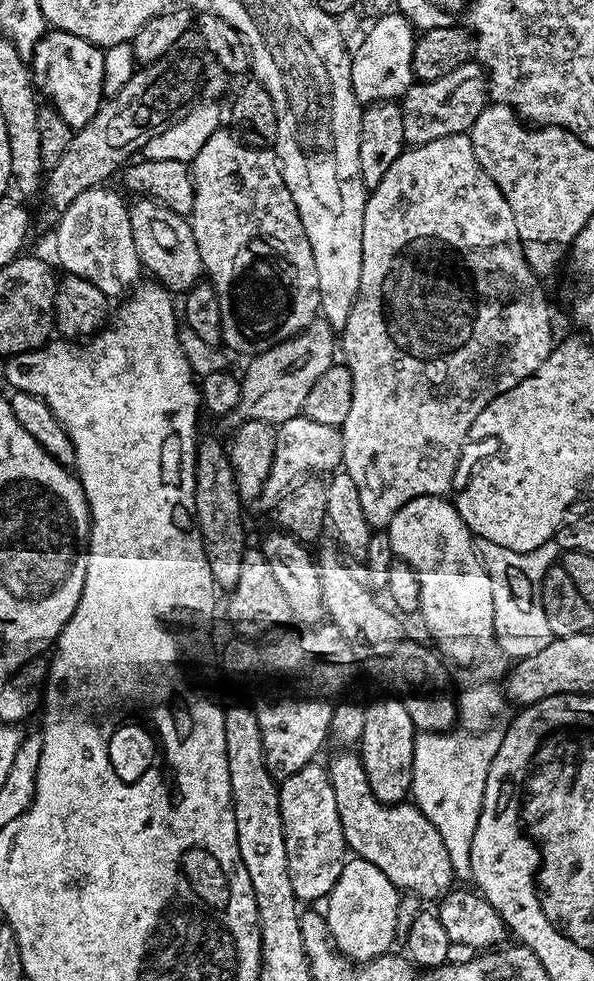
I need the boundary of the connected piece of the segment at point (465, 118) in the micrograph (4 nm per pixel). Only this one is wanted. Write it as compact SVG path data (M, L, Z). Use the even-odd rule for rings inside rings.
M476 62L460 64L448 74L442 74L442 78L413 83L400 104L405 145L415 146L434 142L434 138L467 133L489 100L486 73Z

